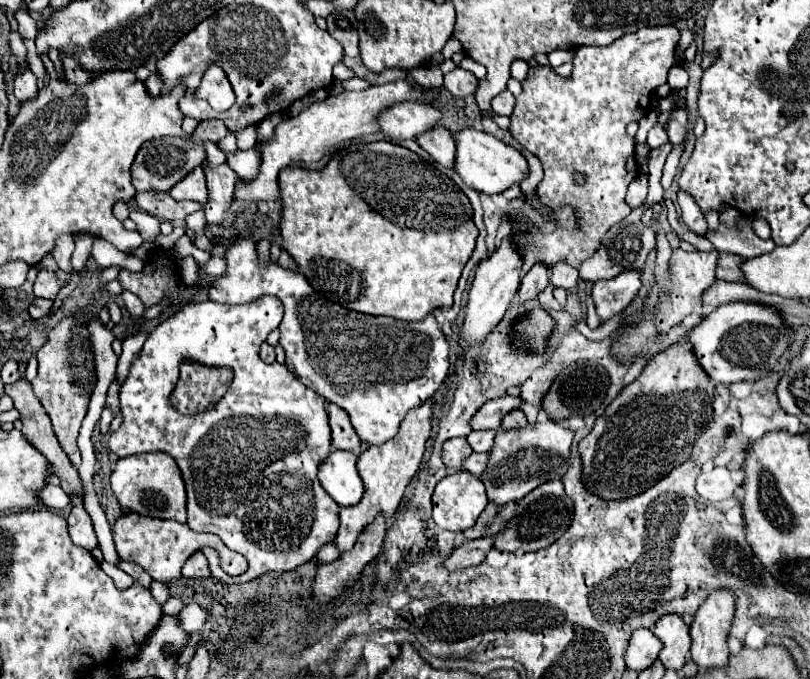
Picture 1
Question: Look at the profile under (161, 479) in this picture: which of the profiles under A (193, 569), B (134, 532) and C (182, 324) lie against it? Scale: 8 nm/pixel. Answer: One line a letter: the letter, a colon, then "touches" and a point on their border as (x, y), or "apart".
A: apart
B: touches (155, 517)
C: touches (175, 465)

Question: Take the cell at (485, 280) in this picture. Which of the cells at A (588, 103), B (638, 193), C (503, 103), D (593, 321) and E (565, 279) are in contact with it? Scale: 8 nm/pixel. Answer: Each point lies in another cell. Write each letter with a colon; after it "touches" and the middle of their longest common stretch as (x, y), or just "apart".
A: touches (516, 253)
B: apart
C: apart
D: apart
E: apart

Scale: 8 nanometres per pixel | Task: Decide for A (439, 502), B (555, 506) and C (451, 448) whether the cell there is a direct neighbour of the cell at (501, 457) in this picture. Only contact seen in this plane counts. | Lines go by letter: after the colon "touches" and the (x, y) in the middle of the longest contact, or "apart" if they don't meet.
A: touches (484, 489)
B: touches (536, 487)
C: apart

